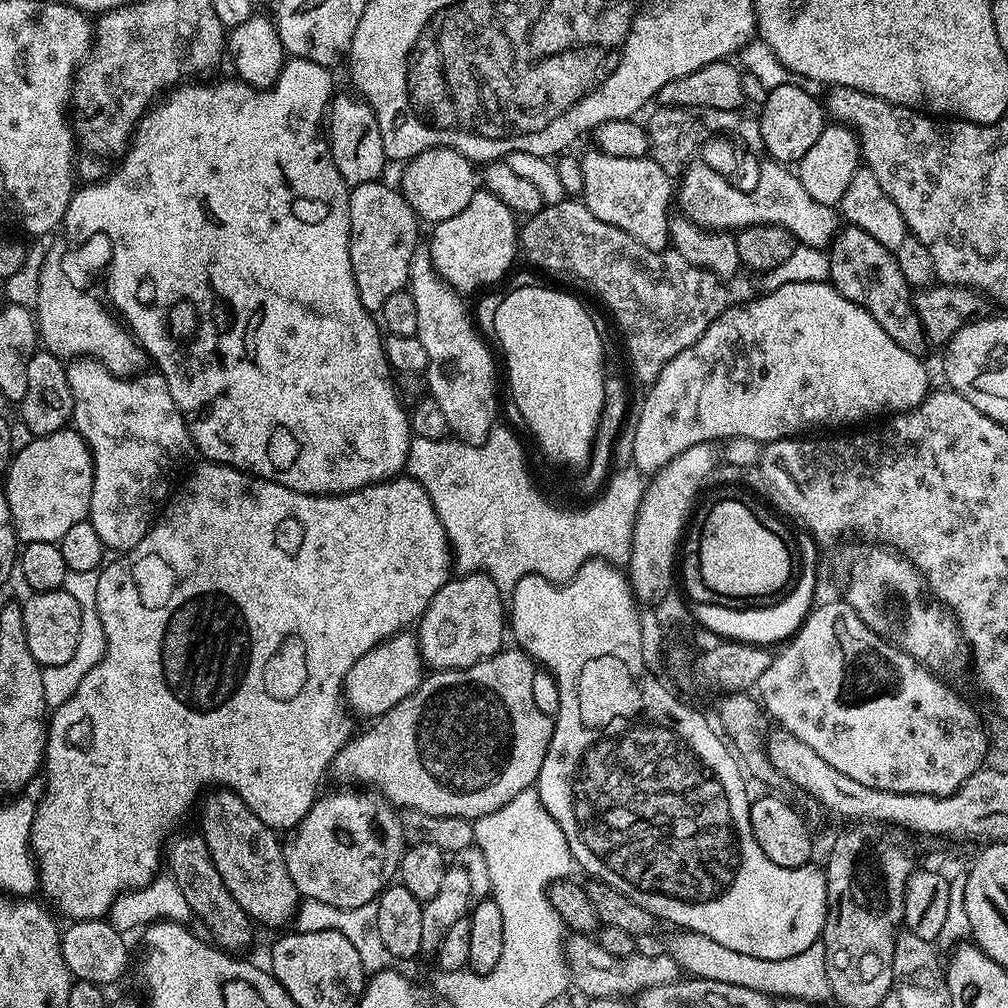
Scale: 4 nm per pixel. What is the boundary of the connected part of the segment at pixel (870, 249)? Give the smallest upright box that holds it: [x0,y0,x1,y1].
[827,226,930,357]

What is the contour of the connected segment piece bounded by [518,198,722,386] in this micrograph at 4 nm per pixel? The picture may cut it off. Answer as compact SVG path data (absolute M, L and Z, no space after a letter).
M565 198L529 215L519 229L518 248L534 267L569 272L604 299L624 335L632 372L644 386L655 382L668 360L694 346L722 311L716 301L716 275L686 262L675 250L655 252L642 246L626 230L594 218L576 198Z

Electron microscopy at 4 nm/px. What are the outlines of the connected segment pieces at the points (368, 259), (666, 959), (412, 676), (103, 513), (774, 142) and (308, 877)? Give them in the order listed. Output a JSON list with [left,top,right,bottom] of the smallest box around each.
[[348,180,422,314],[564,933,680,999],[342,630,426,718],[67,358,193,554],[759,82,826,165],[283,790,406,908]]

